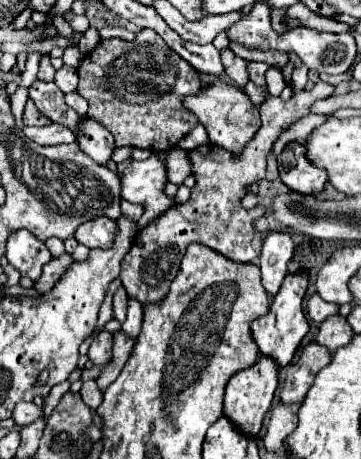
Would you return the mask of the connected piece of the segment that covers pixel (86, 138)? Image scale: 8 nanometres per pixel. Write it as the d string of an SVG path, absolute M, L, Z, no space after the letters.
M83 119L83 123L79 125L79 147L81 151L85 151L91 159L95 159L101 165L107 165L111 161L111 155L115 151L115 139L113 135L97 121L93 119Z

